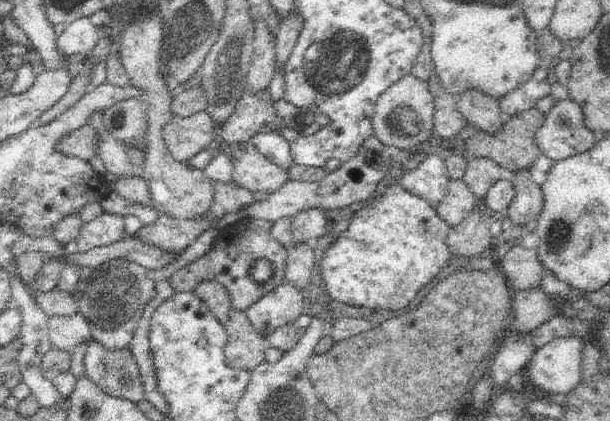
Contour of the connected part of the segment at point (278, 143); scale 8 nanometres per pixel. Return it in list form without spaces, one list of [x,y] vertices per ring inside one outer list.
[[[277,130],[256,134],[249,142],[272,163],[279,165],[286,171],[294,164],[290,142],[279,135]]]

